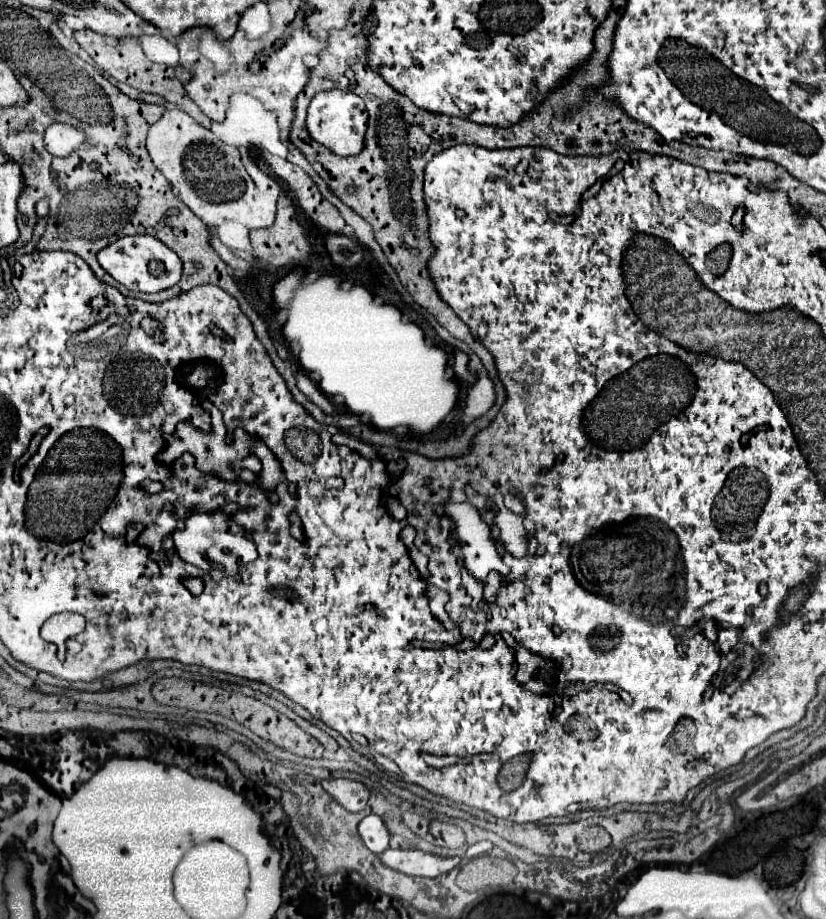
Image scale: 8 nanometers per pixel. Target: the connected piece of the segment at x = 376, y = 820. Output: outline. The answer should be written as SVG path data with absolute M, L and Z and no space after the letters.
M369 814L359 822L359 834L365 846L375 854L381 854L389 846L389 830L377 814Z

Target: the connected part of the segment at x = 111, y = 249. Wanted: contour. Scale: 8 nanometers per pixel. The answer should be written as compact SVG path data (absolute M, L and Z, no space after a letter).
M125 236L103 248L97 254L97 260L107 274L111 274L119 284L135 292L161 292L175 286L181 278L179 256L153 236Z

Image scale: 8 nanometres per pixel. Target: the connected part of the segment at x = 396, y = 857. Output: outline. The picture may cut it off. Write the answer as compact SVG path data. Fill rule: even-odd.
M385 850L381 854L381 862L393 870L399 870L409 876L427 876L437 878L453 870L459 864L459 858L443 858L437 854L421 852L421 850Z

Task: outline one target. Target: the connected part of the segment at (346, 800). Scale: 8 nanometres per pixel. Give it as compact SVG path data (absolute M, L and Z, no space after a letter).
M331 778L331 780L323 780L321 784L349 812L361 812L369 800L369 794L371 794L371 790L357 780Z

